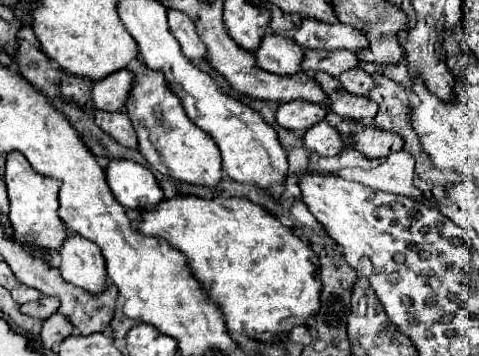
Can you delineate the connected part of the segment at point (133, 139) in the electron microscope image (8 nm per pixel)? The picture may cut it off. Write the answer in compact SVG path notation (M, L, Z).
M96 111L96 125L100 125L108 135L112 135L120 145L138 149L138 137L136 137L132 121L126 113Z

